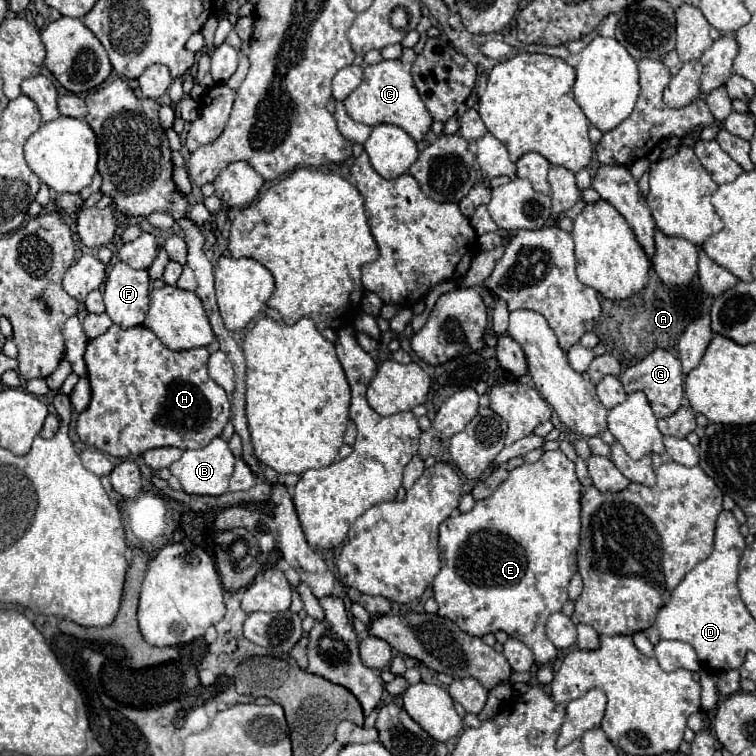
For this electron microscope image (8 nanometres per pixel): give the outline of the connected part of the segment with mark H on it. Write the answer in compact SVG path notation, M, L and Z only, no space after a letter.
M113 324L103 336L91 340L85 350L85 362L91 384L91 404L79 414L79 438L85 444L95 446L105 454L117 458L139 456L151 448L161 446L175 446L181 450L207 446L211 438L217 438L223 432L225 424L231 418L231 404L227 392L215 380L209 378L207 360L207 348L173 352L165 348L161 340L143 326L121 330Z

